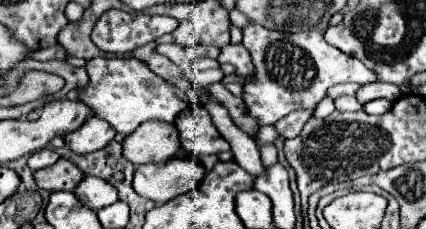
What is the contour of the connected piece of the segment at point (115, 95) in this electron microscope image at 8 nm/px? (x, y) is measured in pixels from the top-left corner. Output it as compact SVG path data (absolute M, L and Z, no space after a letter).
M95 57L89 59L85 67L89 73L89 83L79 99L91 107L93 115L105 119L121 135L133 133L143 121L149 119L173 123L181 113L181 93L151 73L149 67L137 59Z

